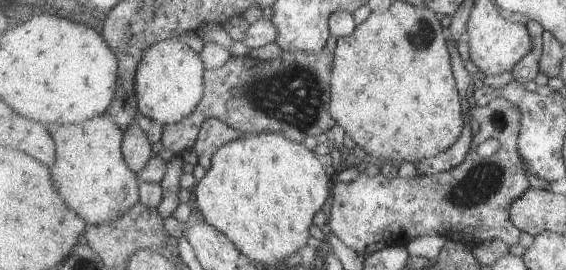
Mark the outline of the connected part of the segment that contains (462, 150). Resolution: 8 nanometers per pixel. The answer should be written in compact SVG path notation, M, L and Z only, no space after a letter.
M469 122L464 124L464 133L447 150L434 158L427 158L418 163L418 170L421 174L436 174L455 169L467 159L469 150L472 148L473 131Z

